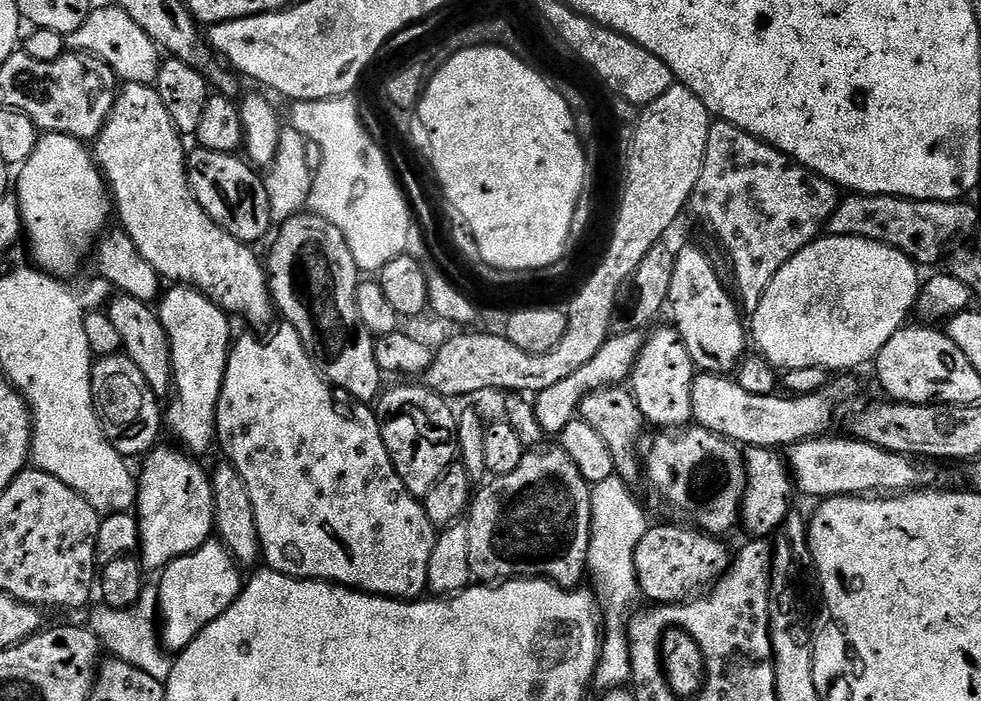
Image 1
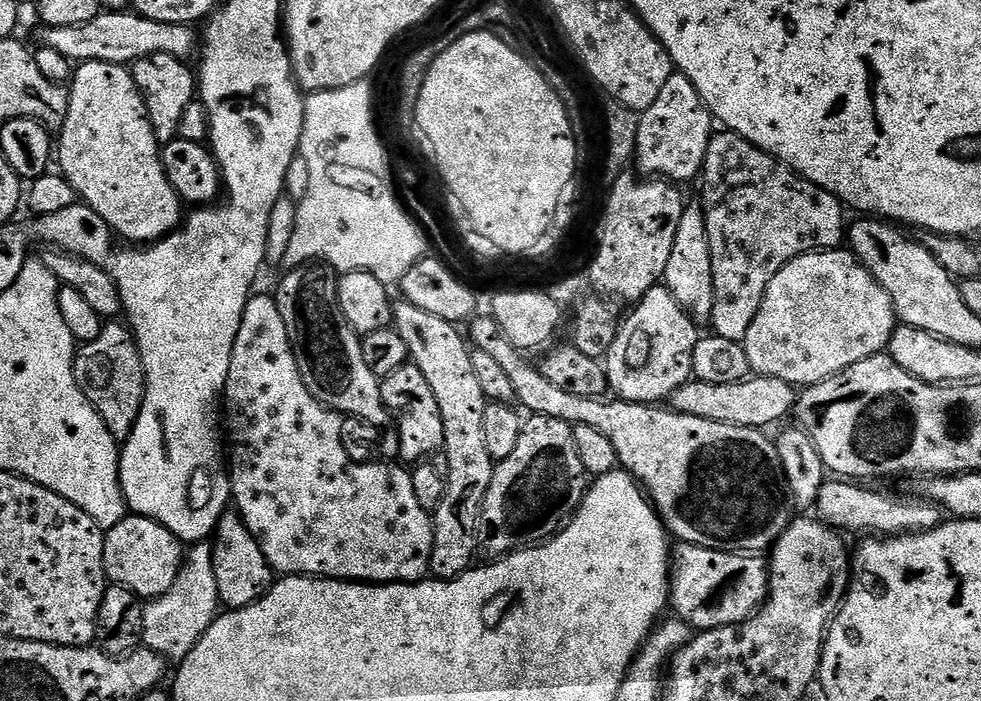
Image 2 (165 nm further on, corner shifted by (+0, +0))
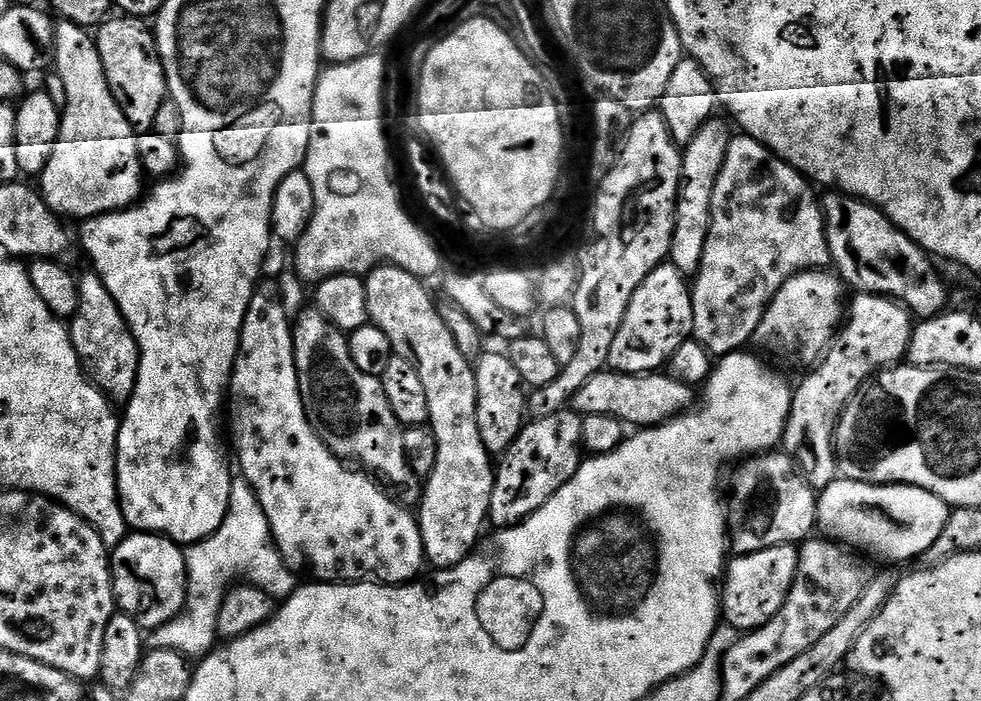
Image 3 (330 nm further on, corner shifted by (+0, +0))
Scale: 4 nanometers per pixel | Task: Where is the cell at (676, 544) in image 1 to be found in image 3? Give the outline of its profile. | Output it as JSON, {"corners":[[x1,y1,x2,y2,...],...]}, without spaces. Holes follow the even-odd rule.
{"corners":[[795,544,770,546,766,550,758,550,745,556,733,555,727,561,722,577,723,619,740,634,766,626,766,622,770,622,770,618,774,618,778,610,782,610,792,583,796,580,799,565,800,550]]}

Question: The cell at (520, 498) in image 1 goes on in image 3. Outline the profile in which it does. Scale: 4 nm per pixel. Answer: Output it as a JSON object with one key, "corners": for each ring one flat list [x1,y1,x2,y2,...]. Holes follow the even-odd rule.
{"corners":[[565,410,541,420,525,423,516,441,499,457,494,471,496,481,490,498,488,520,493,529,512,528,534,515,580,468,582,463,582,417],[493,524,493,525,492,525]]}

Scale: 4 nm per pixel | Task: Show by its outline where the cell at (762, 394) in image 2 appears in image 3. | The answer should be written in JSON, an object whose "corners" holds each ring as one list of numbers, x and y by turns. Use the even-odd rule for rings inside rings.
{"corners":[[605,370,594,374,594,378,583,384,582,390,574,394,570,408,581,417,606,414,610,418,618,418,625,426,632,427,633,424,633,429,643,430,684,415,693,407,692,392,693,385,678,382,678,378,663,371,626,374]]}

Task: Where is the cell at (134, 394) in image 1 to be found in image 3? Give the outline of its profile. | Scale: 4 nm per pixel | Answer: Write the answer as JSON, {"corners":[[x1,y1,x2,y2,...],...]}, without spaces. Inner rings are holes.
{"corners":[[88,270,85,276,79,277,80,281,80,305,75,316,70,320,70,331,72,333,72,345,78,355,80,363,88,377,113,405,127,405,129,398,134,394,134,386,138,382,138,370,140,369,140,348,136,345,136,339,128,324,124,321,122,310,118,310,118,302,106,290,102,278,95,271]]}

